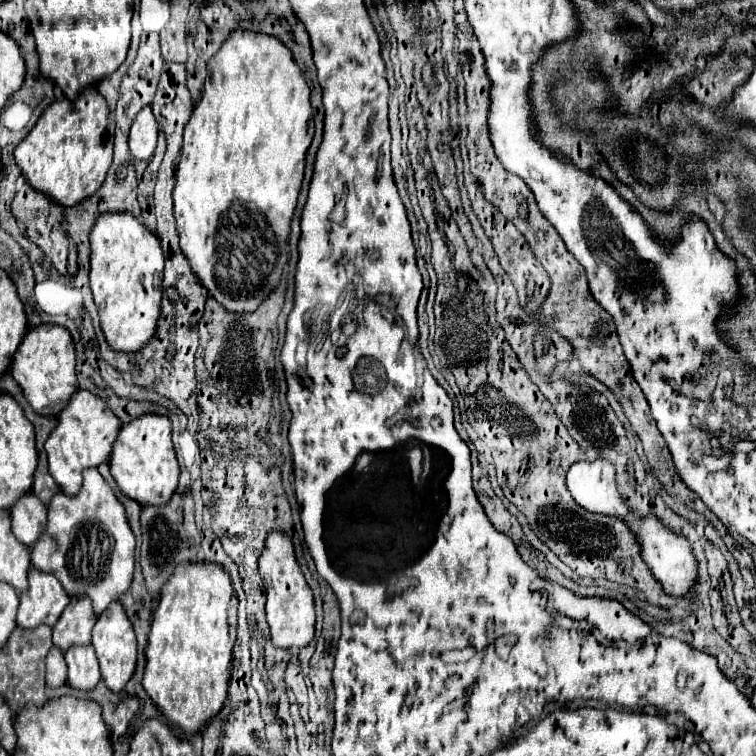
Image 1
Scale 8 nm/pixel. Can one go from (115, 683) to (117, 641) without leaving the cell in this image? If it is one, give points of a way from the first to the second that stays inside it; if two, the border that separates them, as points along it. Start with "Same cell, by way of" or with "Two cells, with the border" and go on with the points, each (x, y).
Same cell, by way of (117, 662)

